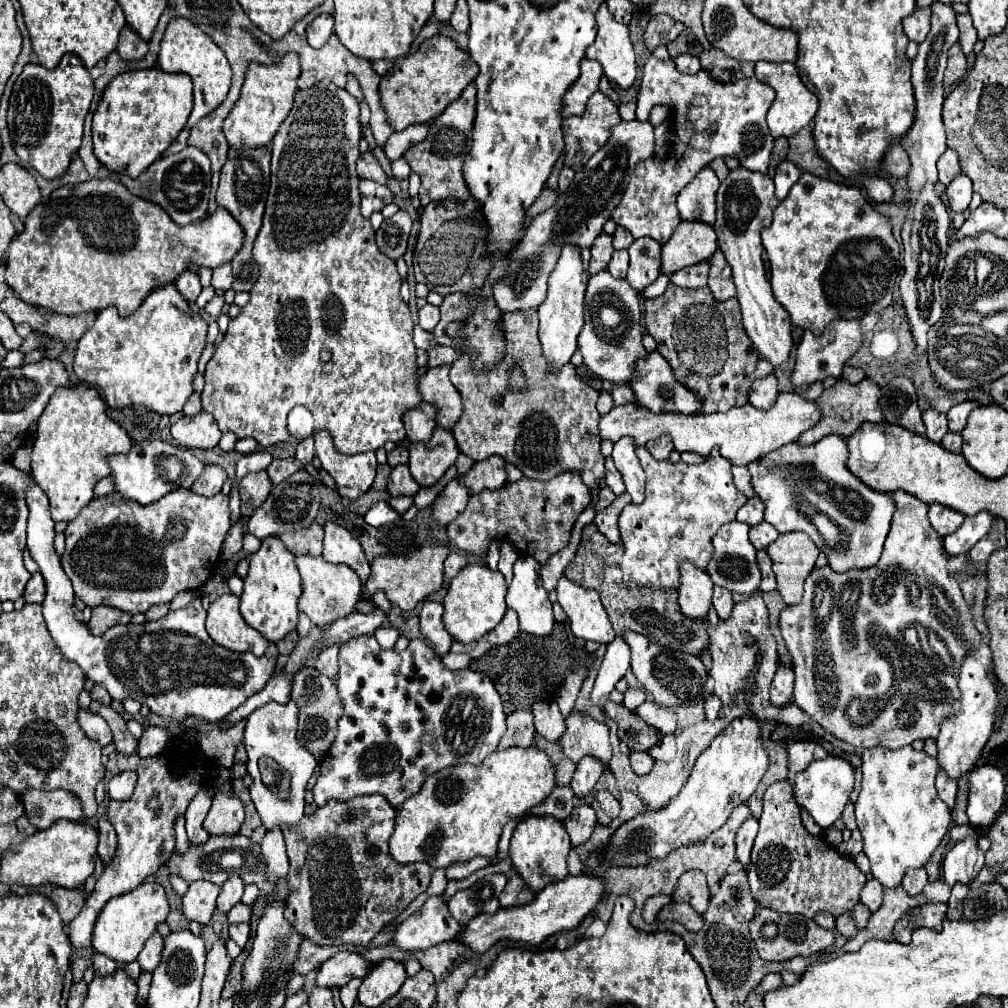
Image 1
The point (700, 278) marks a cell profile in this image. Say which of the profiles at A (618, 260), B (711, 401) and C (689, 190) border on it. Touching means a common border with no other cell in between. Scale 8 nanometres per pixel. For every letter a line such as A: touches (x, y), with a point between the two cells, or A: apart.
A: apart
B: touches (687, 287)
C: apart

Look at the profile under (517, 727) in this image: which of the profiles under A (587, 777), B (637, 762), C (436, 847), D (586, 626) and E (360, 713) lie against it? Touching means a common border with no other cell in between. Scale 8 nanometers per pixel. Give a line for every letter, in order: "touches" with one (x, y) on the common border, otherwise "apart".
A: apart
B: apart
C: touches (515, 746)
D: apart
E: touches (503, 732)

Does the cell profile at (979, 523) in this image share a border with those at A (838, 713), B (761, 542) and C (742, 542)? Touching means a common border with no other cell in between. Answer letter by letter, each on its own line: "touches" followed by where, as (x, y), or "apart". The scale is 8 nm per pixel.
A: touches (950, 554)
B: apart
C: apart

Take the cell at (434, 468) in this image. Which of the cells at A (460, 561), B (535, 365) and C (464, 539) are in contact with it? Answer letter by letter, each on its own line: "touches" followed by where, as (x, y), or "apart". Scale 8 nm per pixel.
A: apart
B: touches (455, 440)
C: apart

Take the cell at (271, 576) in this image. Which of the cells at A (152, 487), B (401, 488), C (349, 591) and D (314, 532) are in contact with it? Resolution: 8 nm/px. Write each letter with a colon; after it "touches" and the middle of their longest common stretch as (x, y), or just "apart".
A: apart
B: apart
C: touches (300, 583)
D: touches (285, 546)

